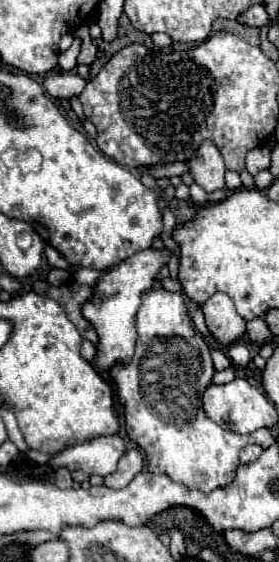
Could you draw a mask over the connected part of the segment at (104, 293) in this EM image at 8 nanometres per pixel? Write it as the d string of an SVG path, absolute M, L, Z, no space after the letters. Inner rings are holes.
M142 250L132 254L130 258L112 264L108 268L102 270L98 282L94 284L94 296L92 300L82 304L82 316L94 326L96 334L98 334L98 344L96 344L96 356L92 360L92 364L96 366L96 370L108 378L110 370L114 366L126 366L132 360L134 354L134 346L136 346L136 312L140 308L142 296L152 290L154 284L154 276L158 274L158 270L168 262L170 254L168 250Z

